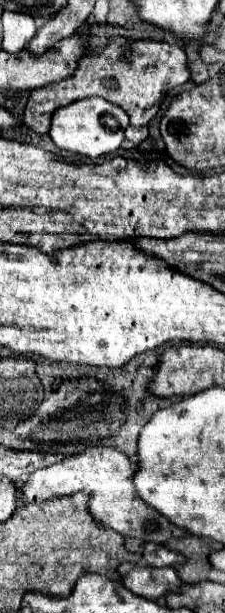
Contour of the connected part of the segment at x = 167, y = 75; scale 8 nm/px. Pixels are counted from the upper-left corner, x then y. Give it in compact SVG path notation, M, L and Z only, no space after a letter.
M120 39L118 43L110 41L98 49L108 51L108 57L104 55L104 59L100 59L100 53L96 53L96 49L90 49L78 61L78 69L74 71L72 77L38 87L30 93L30 99L24 109L24 123L30 129L44 135L48 133L50 117L58 107L70 105L86 97L104 97L106 101L122 107L128 113L130 127L126 129L126 139L138 145L148 137L148 121L158 113L162 97L170 89L180 87L190 79L190 73L186 69L186 53L178 45L170 45L164 41L148 41L148 39L142 41Z

